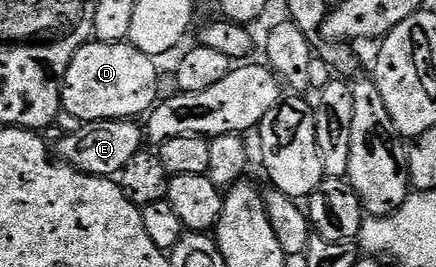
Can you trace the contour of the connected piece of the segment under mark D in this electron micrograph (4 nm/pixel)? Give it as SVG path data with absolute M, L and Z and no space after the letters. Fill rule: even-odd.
M91 40L86 45L80 47L76 52L76 56L72 56L72 64L68 64L68 72L62 81L62 109L73 116L78 116L85 124L91 122L107 122L113 118L128 118L131 120L137 119L137 114L141 116L149 115L150 111L154 109L156 103L159 101L160 93L158 94L158 66L159 64L153 57L146 55L142 51L138 51L128 41L124 42L99 42Z

